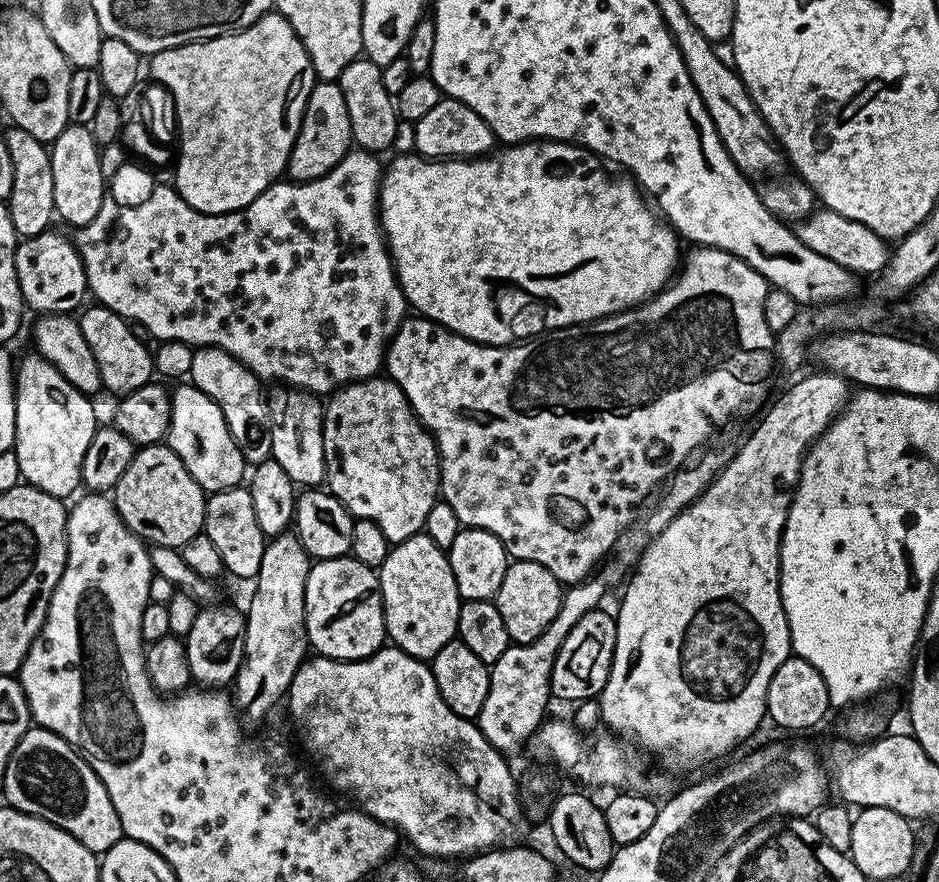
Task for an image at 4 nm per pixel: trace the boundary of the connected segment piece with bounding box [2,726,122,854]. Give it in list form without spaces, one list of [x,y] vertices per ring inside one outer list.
[[[32,726],[26,734],[22,734],[18,746],[14,746],[14,754],[10,754],[2,788],[4,788],[5,798],[8,799],[5,801],[11,807],[66,830],[71,836],[78,838],[78,842],[82,842],[82,846],[86,846],[91,852],[97,854],[108,852],[110,846],[114,846],[122,839],[118,814],[114,810],[114,802],[110,802],[110,794],[106,786],[98,778],[98,774],[94,774],[94,770],[83,755],[50,730]]]

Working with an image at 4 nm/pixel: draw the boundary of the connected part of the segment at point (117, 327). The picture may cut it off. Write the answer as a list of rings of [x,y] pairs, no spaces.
[[[95,306],[96,308],[85,307],[79,313],[80,329],[86,338],[86,342],[90,346],[90,350],[94,354],[94,358],[100,367],[100,383],[105,389],[116,392],[117,397],[125,396],[127,392],[138,390],[144,384],[149,383],[154,376],[154,356],[138,337],[135,336],[133,325],[124,317],[119,316],[114,310],[103,306]]]

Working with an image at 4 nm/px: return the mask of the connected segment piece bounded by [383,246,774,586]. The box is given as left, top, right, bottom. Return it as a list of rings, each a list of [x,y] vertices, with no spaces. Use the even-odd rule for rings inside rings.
[[[692,246],[683,253],[682,263],[679,265],[678,271],[668,287],[663,288],[657,296],[651,296],[646,303],[639,304],[636,308],[627,308],[625,312],[619,312],[618,314],[607,316],[601,320],[593,320],[591,324],[571,324],[568,328],[554,328],[551,332],[546,332],[535,338],[529,338],[514,344],[506,344],[503,346],[475,344],[473,340],[468,340],[465,336],[458,335],[457,332],[450,332],[448,329],[442,327],[441,324],[435,324],[432,320],[426,320],[419,314],[409,315],[398,326],[398,330],[392,335],[391,340],[388,342],[388,350],[384,354],[383,367],[386,369],[387,379],[394,381],[395,384],[404,391],[406,398],[410,402],[410,406],[416,411],[416,417],[420,419],[420,423],[436,438],[436,449],[440,455],[440,496],[448,503],[450,510],[454,510],[454,514],[458,514],[461,525],[493,532],[493,534],[500,539],[502,546],[507,550],[512,560],[538,562],[538,566],[546,566],[546,570],[550,570],[550,574],[554,574],[554,578],[558,578],[561,585],[571,586],[573,584],[579,584],[581,580],[586,580],[589,576],[593,575],[597,565],[599,565],[601,561],[611,553],[612,549],[615,548],[620,535],[622,535],[622,533],[627,530],[629,524],[636,519],[645,501],[663,485],[664,481],[667,480],[673,472],[683,468],[684,465],[688,463],[693,453],[703,449],[705,445],[711,441],[708,439],[715,434],[716,428],[722,427],[723,424],[730,423],[735,416],[744,416],[747,412],[754,411],[760,403],[762,403],[761,405],[765,403],[764,395],[768,392],[767,380],[772,376],[772,364],[774,365],[774,334],[770,330],[770,326],[766,326],[766,314],[762,314],[762,302],[766,302],[766,294],[768,293],[769,287],[768,281],[762,278],[762,274],[758,274],[758,270],[754,270],[742,258],[738,258],[726,250]]]

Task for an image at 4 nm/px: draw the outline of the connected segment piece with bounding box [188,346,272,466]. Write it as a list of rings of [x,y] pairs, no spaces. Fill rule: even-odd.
[[[200,346],[193,351],[188,376],[191,384],[202,390],[202,394],[210,397],[222,410],[226,426],[234,442],[238,442],[238,450],[242,450],[245,465],[255,466],[269,459],[272,447],[268,433],[268,405],[265,393],[260,393],[262,381],[238,358],[211,346]]]

